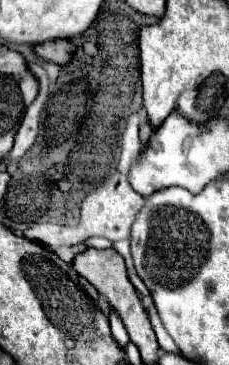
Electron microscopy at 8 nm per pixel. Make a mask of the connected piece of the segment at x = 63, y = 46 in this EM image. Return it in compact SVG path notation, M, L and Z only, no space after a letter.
M54 40L54 42L46 42L46 44L38 44L34 48L34 52L42 60L54 62L58 66L66 66L74 54L74 44L70 40Z

